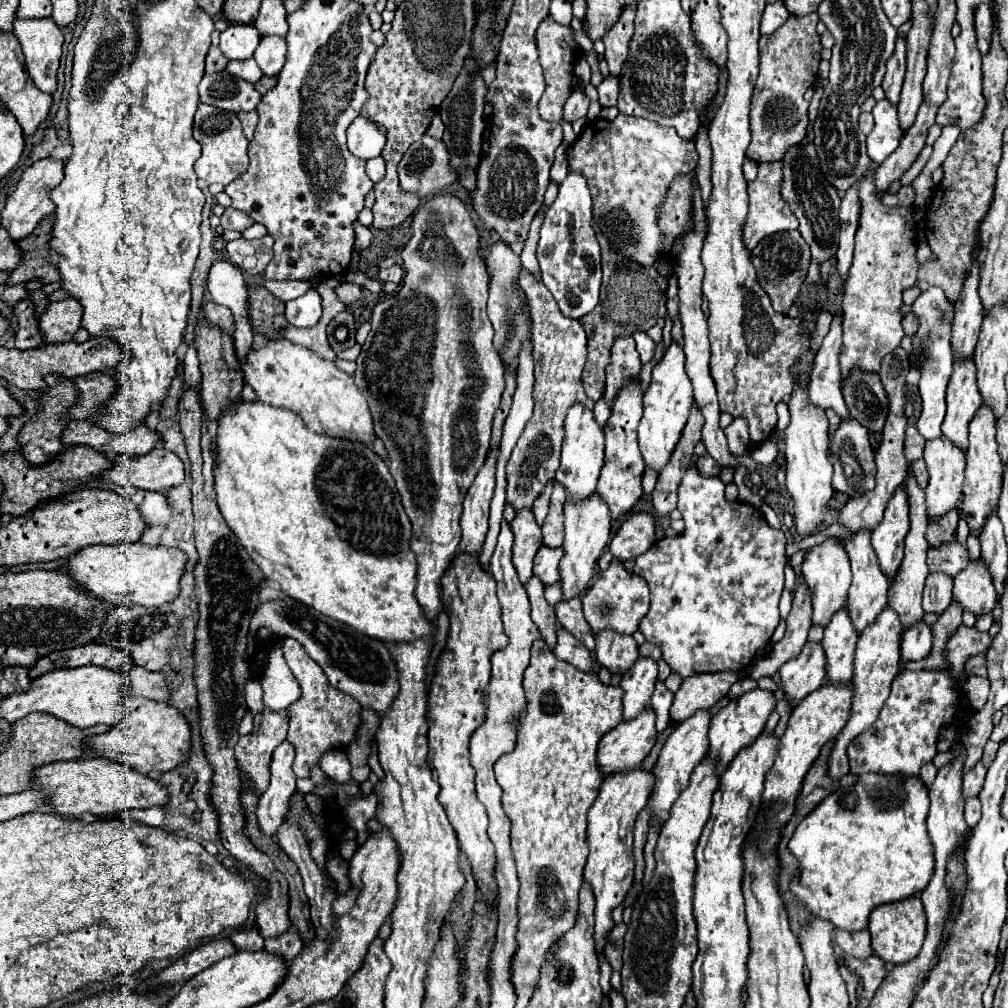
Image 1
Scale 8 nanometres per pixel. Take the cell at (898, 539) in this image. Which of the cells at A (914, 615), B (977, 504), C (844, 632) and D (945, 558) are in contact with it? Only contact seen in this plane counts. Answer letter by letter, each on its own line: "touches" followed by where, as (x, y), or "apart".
A: touches (907, 532)
B: apart
C: apart
D: apart

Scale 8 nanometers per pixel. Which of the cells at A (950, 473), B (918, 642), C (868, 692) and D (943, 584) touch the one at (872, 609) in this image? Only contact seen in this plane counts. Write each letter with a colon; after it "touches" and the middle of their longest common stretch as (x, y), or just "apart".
A: apart
B: apart
C: touches (875, 620)
D: apart

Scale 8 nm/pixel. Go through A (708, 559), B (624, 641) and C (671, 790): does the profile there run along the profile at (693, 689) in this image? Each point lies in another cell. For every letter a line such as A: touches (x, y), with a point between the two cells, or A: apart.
A: touches (711, 673)
B: apart
C: touches (690, 716)

